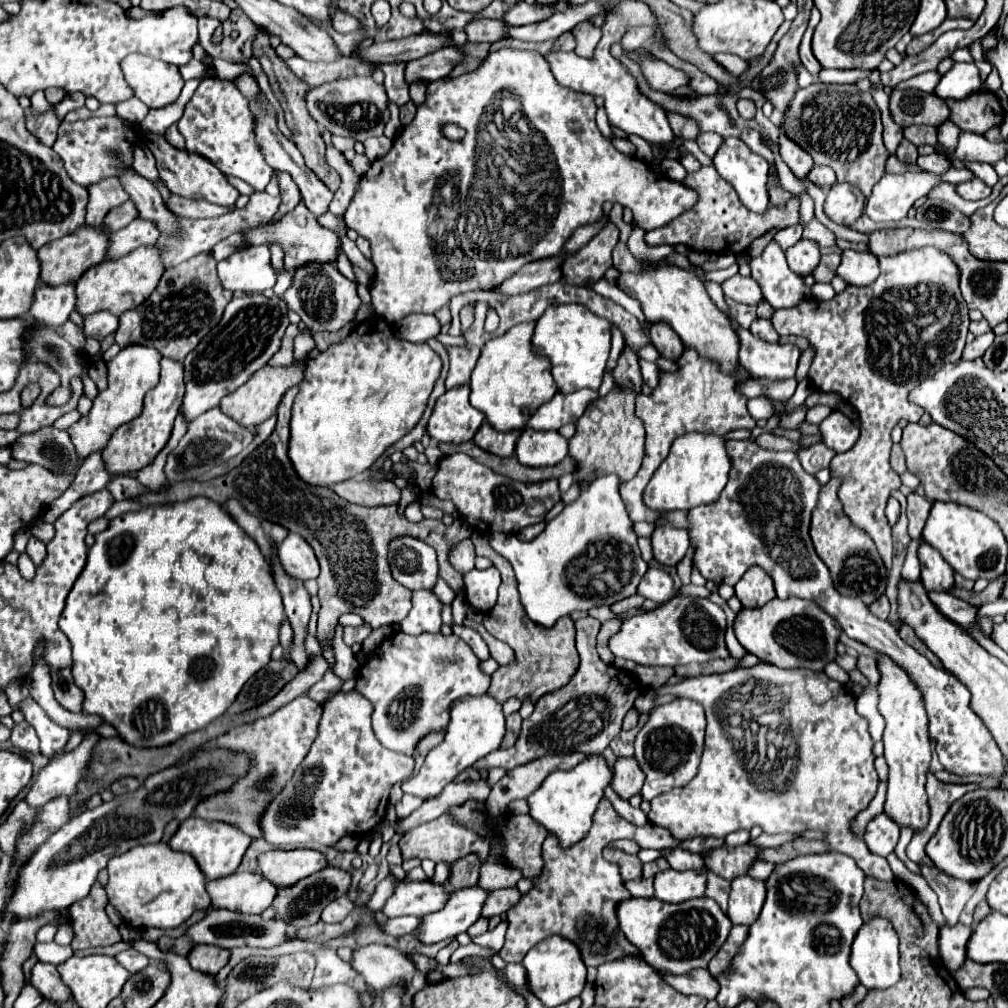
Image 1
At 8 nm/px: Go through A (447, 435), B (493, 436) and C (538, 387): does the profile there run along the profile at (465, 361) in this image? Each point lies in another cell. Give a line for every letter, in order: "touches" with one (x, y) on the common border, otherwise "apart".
A: touches (457, 385)
B: apart
C: touches (474, 365)

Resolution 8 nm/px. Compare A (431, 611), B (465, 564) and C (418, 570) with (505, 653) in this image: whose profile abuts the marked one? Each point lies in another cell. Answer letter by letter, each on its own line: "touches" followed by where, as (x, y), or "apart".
A: apart
B: apart
C: apart

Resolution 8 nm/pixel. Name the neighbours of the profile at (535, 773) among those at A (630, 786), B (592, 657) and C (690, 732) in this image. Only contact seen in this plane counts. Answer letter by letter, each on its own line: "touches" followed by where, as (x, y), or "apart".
A: apart
B: touches (548, 755)
C: apart

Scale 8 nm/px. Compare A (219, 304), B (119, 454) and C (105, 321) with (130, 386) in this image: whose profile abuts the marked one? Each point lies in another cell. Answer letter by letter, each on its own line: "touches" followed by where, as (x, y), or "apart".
A: touches (144, 346)
B: touches (142, 404)
C: apart

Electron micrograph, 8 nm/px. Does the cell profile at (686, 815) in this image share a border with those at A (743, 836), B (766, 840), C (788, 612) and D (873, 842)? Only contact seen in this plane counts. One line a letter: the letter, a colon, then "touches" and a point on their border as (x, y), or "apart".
A: touches (737, 830)
B: touches (781, 832)
C: touches (792, 668)
D: touches (870, 850)

